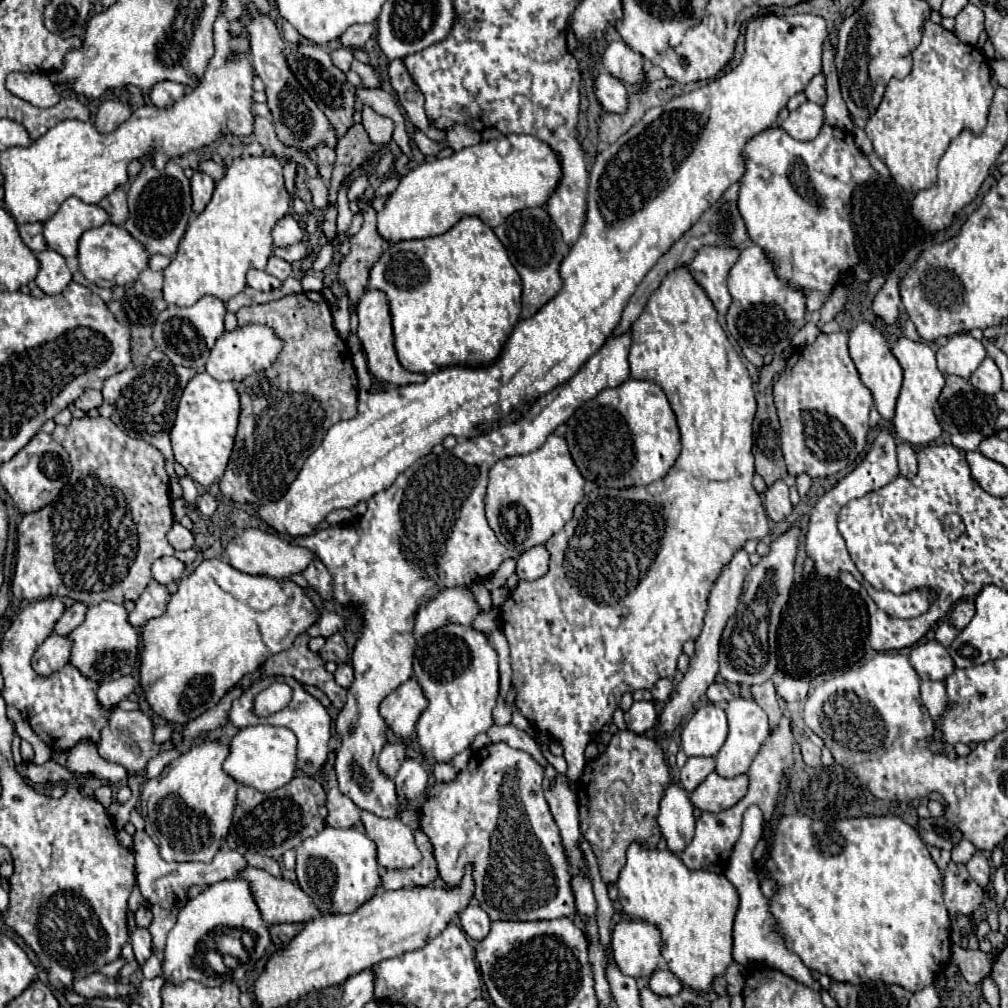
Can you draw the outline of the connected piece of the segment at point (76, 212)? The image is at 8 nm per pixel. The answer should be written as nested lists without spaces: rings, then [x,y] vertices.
[[[69,197],[59,211],[43,223],[43,235],[47,247],[59,251],[63,257],[77,255],[79,237],[93,227],[101,227],[109,221],[109,215],[99,205],[87,205],[77,197]]]

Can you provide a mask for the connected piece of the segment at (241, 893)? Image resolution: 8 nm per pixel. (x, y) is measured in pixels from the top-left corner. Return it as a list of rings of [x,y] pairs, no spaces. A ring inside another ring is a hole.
[[[237,877],[209,885],[203,893],[195,899],[189,899],[187,905],[181,909],[175,927],[167,937],[167,947],[163,953],[163,977],[169,983],[183,983],[183,981],[201,981],[207,987],[216,987],[224,983],[223,977],[211,977],[205,969],[197,963],[197,943],[205,937],[205,921],[263,921],[261,911],[253,899],[251,883]],[[235,911],[235,913],[229,913]]]

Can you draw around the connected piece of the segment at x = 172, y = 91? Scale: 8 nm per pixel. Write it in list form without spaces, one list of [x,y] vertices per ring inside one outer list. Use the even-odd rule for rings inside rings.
[[[161,81],[151,89],[151,101],[157,109],[163,109],[177,103],[185,93],[187,93],[185,85],[173,81]]]

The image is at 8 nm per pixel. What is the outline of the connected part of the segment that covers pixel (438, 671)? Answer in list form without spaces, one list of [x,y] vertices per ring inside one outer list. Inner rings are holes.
[[[449,623],[425,635],[421,649],[417,641],[413,671],[429,699],[429,707],[421,713],[417,723],[417,741],[427,761],[451,761],[457,753],[467,749],[479,733],[485,733],[493,725],[491,711],[499,697],[497,651],[485,633]]]

